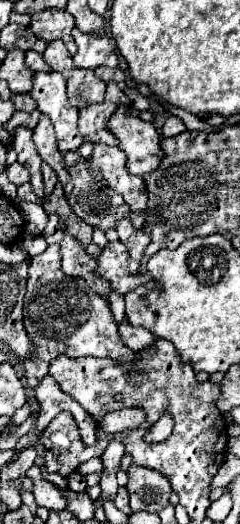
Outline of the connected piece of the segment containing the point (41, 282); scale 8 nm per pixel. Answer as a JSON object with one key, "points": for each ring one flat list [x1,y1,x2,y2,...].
{"points":[[51,244,43,254,33,256,31,258,31,266,29,266,29,280,27,280,27,294,25,294,25,304,23,304,23,322,25,322,25,330,31,338,31,342,35,344,33,356,24,360,25,376,29,386,37,386,39,378,47,374,47,362,65,354,71,358,77,356,109,356,109,358,123,358,127,362,125,370,131,368,133,362,133,352,129,348,123,346,123,342,119,340,117,334,117,322,111,314,109,302,99,296,97,292,93,292,87,282,83,278,73,278,67,276,61,270,61,252,57,248,57,244]]}

